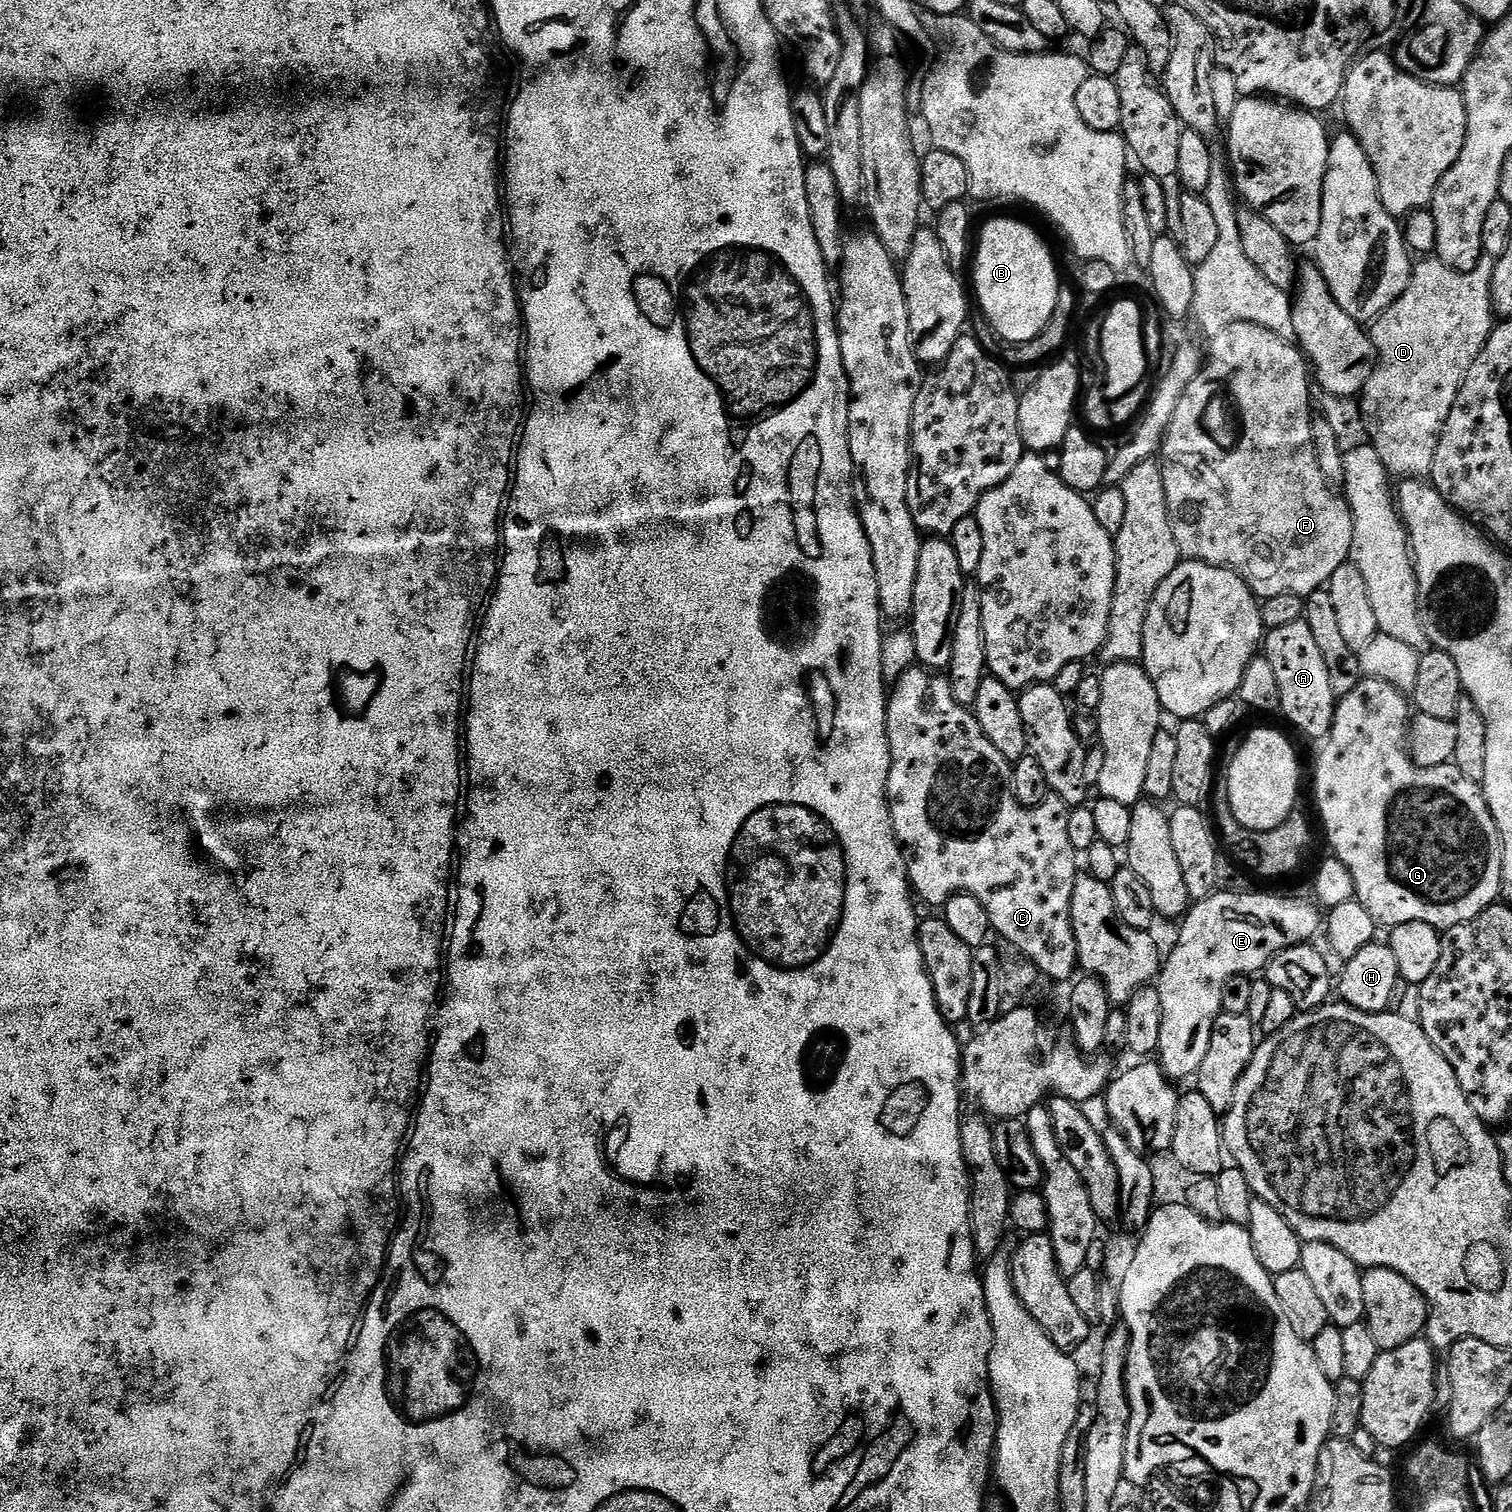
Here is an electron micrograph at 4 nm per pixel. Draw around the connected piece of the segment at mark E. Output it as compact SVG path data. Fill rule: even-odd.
M1217 890L1211 896L1207 896L1205 900L1195 901L1183 917L1182 923L1184 925L1181 926L1180 933L1176 936L1176 945L1173 946L1169 956L1167 953L1160 975L1154 984L1162 998L1162 1038L1158 1049L1158 1063L1163 1068L1164 1075L1173 1082L1184 1080L1187 1076L1188 1079L1195 1077L1196 1071L1202 1066L1202 1058L1206 1058L1206 1050L1210 1050L1212 1027L1216 1019L1222 1015L1222 986L1226 986L1226 982L1235 976L1255 977L1257 974L1263 973L1269 962L1278 954L1282 954L1282 950L1315 941L1316 931L1319 933L1322 928L1322 912L1315 903L1307 904L1306 901L1295 900L1292 896L1271 896L1268 892L1223 892L1223 890Z

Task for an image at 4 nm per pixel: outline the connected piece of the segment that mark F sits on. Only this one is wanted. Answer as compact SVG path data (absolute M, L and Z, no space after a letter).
M1234 322L1230 326L1220 328L1211 337L1212 353L1207 353L1204 366L1200 372L1188 386L1186 392L1182 394L1182 398L1178 402L1178 408L1174 410L1174 418L1170 422L1167 434L1164 435L1164 446L1158 453L1158 463L1162 470L1162 482L1166 486L1166 506L1168 507L1168 517L1170 518L1170 530L1174 530L1174 542L1178 542L1178 550L1184 560L1200 560L1204 564L1212 564L1215 568L1228 568L1232 572L1242 577L1246 582L1246 586L1252 591L1252 595L1261 601L1270 598L1278 598L1278 594L1294 594L1307 598L1311 592L1321 591L1327 585L1328 579L1334 574L1334 570L1338 570L1338 566L1349 563L1348 555L1350 554L1350 542L1354 536L1354 518L1352 511L1348 505L1347 499L1333 485L1328 483L1328 479L1322 474L1322 470L1318 470L1318 458L1314 450L1314 442L1312 441L1312 417L1314 409L1312 409L1312 392L1308 389L1308 380L1310 384L1310 365L1303 352L1291 339L1283 340L1280 332L1270 330L1266 326L1258 326L1254 322Z

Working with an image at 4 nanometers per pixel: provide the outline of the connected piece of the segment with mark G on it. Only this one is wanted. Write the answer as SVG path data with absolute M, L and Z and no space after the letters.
M1367 678L1361 679L1358 686L1354 686L1354 690L1350 690L1350 694L1339 697L1336 705L1336 713L1334 714L1334 722L1332 728L1328 731L1326 739L1319 745L1320 753L1316 756L1316 777L1313 778L1312 784L1316 787L1316 808L1320 811L1320 820L1324 823L1324 832L1328 835L1328 844L1332 847L1331 855L1335 859L1341 860L1346 866L1346 870L1350 872L1354 878L1354 886L1356 887L1355 899L1360 902L1368 912L1370 918L1375 921L1377 925L1382 926L1385 924L1388 930L1397 928L1399 924L1405 924L1406 922L1426 922L1430 926L1434 926L1437 930L1447 930L1458 926L1462 922L1470 922L1474 918L1478 918L1478 914L1482 914L1490 907L1490 905L1497 903L1501 899L1502 889L1500 883L1502 882L1502 850L1503 846L1500 845L1500 831L1498 826L1494 822L1492 817L1492 811L1488 809L1488 799L1484 797L1484 789L1479 783L1471 781L1470 778L1466 778L1465 774L1462 774L1461 770L1453 766L1445 766L1443 768L1419 768L1415 762L1412 761L1412 757L1408 755L1407 751L1402 747L1402 741L1407 737L1408 725L1410 723L1410 700L1405 693L1400 692L1394 686L1390 686L1386 682L1381 680L1369 680Z

